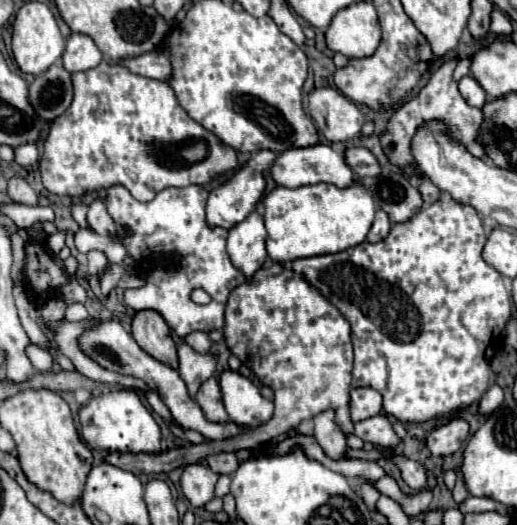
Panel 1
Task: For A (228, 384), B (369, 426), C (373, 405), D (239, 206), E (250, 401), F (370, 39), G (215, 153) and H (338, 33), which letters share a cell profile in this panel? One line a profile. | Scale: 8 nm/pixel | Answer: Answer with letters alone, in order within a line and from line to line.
A E
B
C
D
F H
G

